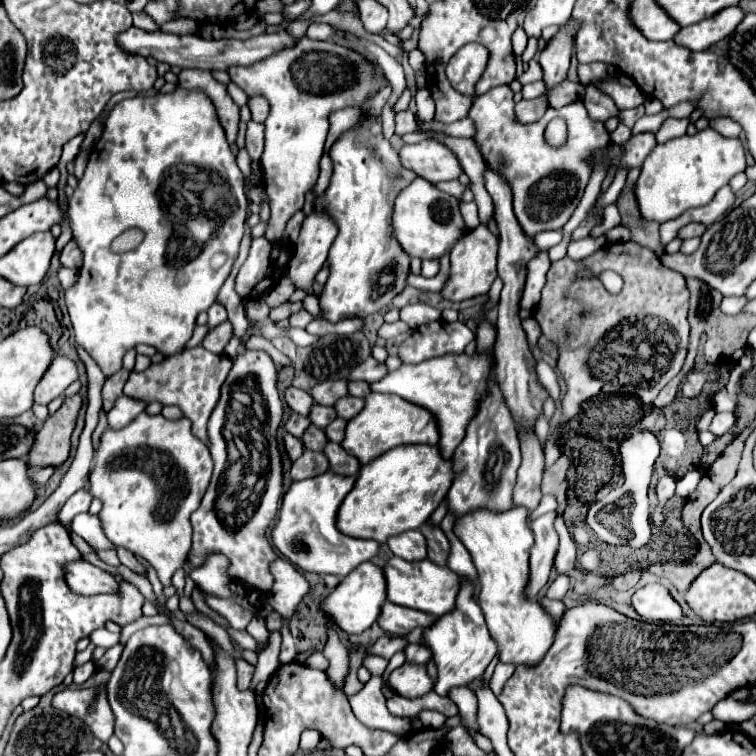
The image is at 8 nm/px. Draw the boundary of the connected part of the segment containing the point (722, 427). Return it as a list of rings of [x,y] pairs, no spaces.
[[[725,410],[725,412],[715,412],[711,424],[709,424],[709,432],[713,432],[715,436],[725,434],[735,422],[734,410]]]

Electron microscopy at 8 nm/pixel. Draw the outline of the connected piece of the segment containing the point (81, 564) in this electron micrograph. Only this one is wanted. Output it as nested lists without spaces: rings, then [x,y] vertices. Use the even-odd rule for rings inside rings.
[[[73,560],[71,564],[65,566],[65,582],[75,594],[81,594],[81,596],[115,592],[113,574],[109,574],[85,560]]]

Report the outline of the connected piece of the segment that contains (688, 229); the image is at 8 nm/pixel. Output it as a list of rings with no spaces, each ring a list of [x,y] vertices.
[[[687,224],[685,228],[681,228],[681,232],[677,234],[677,238],[681,238],[681,240],[687,240],[687,238],[695,238],[695,236],[701,236],[703,232],[707,230],[707,226],[705,224]]]

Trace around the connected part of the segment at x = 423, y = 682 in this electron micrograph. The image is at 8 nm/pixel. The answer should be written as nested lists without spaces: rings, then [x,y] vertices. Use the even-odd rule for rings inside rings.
[[[403,664],[389,674],[389,686],[395,694],[405,698],[419,698],[433,688],[433,682],[427,674],[425,666],[419,664]]]

